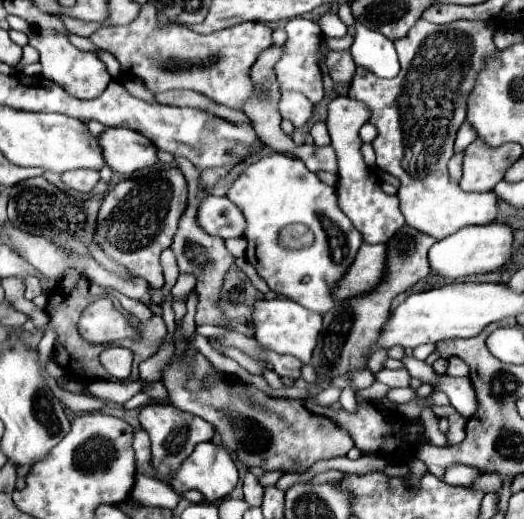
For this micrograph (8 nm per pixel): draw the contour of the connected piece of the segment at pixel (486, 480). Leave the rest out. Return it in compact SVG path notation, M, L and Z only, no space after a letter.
M486 474L486 476L478 478L476 484L480 484L480 488L484 488L484 492L496 492L496 490L502 488L504 476L500 476L500 474Z

